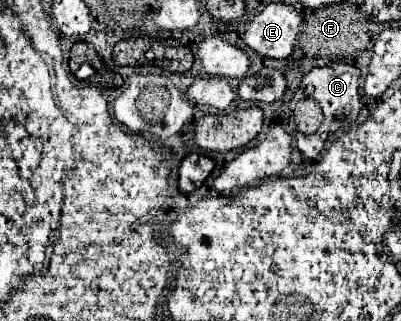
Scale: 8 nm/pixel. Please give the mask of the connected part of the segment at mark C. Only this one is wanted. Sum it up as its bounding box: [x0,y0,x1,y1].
[300,63,362,133]

